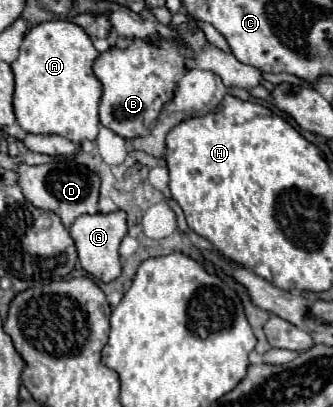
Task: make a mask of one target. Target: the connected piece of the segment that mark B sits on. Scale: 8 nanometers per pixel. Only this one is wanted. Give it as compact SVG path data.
M131 38L127 50L111 48L95 60L95 76L103 86L103 96L99 104L101 124L125 140L133 140L145 134L163 110L163 102L171 98L175 82L187 72L183 52L175 40L161 40L157 44L145 42L141 38Z

